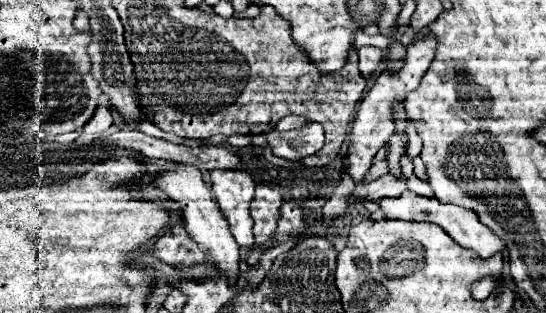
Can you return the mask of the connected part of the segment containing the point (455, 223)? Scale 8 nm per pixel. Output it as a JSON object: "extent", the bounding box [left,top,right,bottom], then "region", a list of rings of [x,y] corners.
{"extent":[380,191,506,259],"region":[[[404,191],[400,197],[394,199],[380,199],[380,209],[386,211],[388,219],[402,219],[402,221],[428,221],[428,223],[436,223],[440,225],[460,247],[468,247],[472,251],[476,251],[482,259],[488,259],[496,253],[504,253],[506,251],[506,243],[502,243],[500,237],[496,237],[492,231],[488,231],[486,225],[482,225],[476,217],[474,211],[468,211],[460,205],[454,203],[440,203],[438,199],[426,199],[426,197],[418,197],[412,191]]]}

